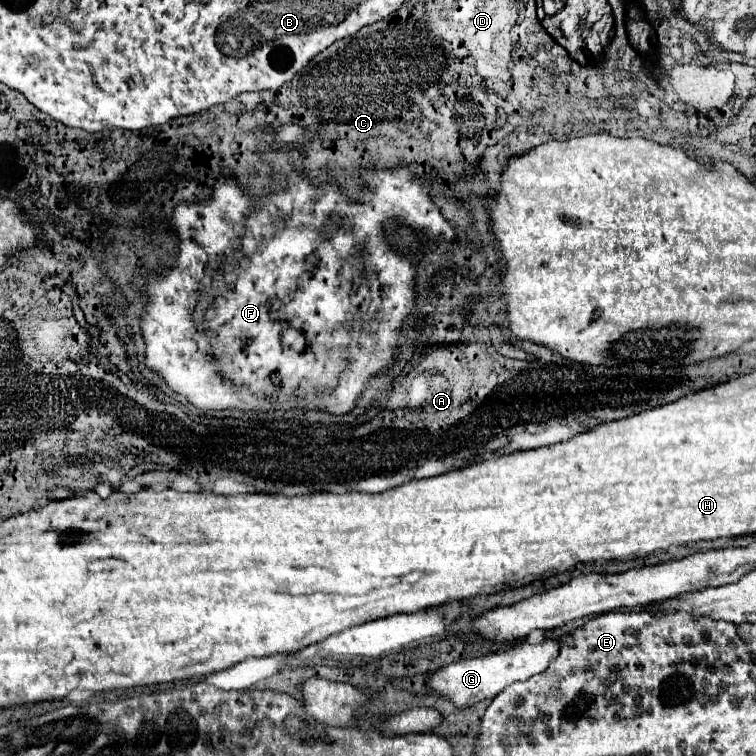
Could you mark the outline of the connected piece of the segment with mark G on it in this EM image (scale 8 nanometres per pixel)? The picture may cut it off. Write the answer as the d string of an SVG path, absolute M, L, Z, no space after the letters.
M545 638L539 644L529 644L527 640L515 644L513 648L505 650L505 652L497 652L497 654L489 654L489 656L479 656L479 658L461 658L451 662L449 666L433 672L427 678L427 686L437 692L443 698L449 698L449 702L455 708L469 708L485 698L495 698L505 686L519 682L519 680L527 680L535 674L541 674L549 662L553 658L557 658L559 654L559 646L561 640L549 640Z

